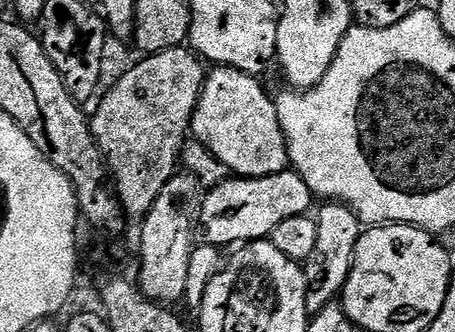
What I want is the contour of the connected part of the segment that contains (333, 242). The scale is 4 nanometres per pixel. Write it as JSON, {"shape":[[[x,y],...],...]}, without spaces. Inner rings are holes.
{"shape":[[[324,203],[320,213],[315,214],[318,227],[318,240],[310,259],[302,262],[304,278],[308,280],[306,291],[306,311],[315,315],[326,306],[333,304],[343,294],[346,279],[350,279],[350,267],[354,263],[354,247],[358,247],[358,239],[362,232],[360,216],[348,205]]]}

